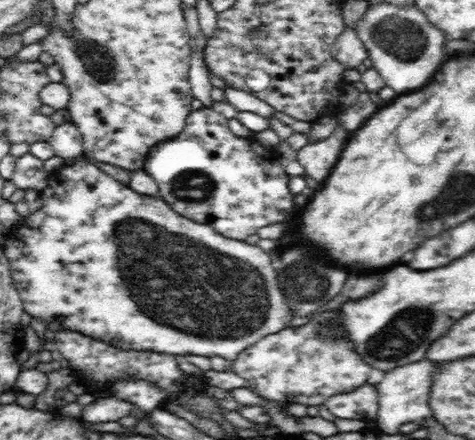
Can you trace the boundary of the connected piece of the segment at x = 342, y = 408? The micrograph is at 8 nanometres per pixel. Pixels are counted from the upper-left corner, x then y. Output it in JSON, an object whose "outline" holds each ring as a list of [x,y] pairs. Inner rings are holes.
{"outline":[[[367,381],[350,393],[328,397],[324,404],[338,419],[361,419],[370,423],[377,419],[377,389]]]}

